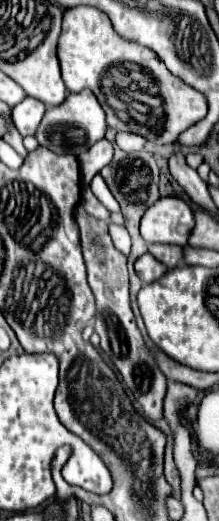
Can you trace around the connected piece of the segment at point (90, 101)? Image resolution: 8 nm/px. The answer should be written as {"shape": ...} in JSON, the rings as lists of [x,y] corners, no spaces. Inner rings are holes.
{"shape":[[[84,89],[80,93],[70,93],[62,105],[46,111],[44,121],[40,123],[40,129],[36,131],[36,139],[40,145],[48,147],[56,155],[64,155],[64,153],[80,155],[88,147],[92,147],[96,141],[100,141],[104,133],[106,133],[104,109],[100,107],[96,95],[90,89]]]}

